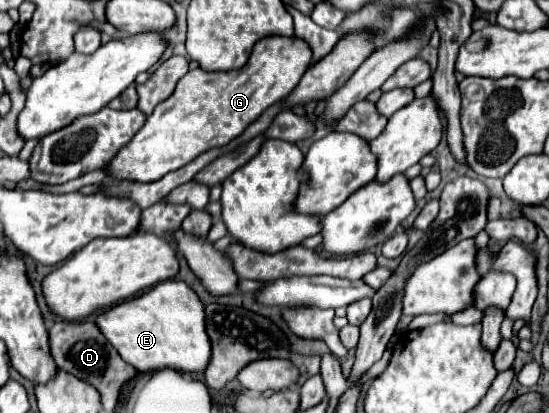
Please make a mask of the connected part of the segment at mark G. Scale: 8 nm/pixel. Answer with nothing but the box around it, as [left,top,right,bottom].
[108,35,312,181]

